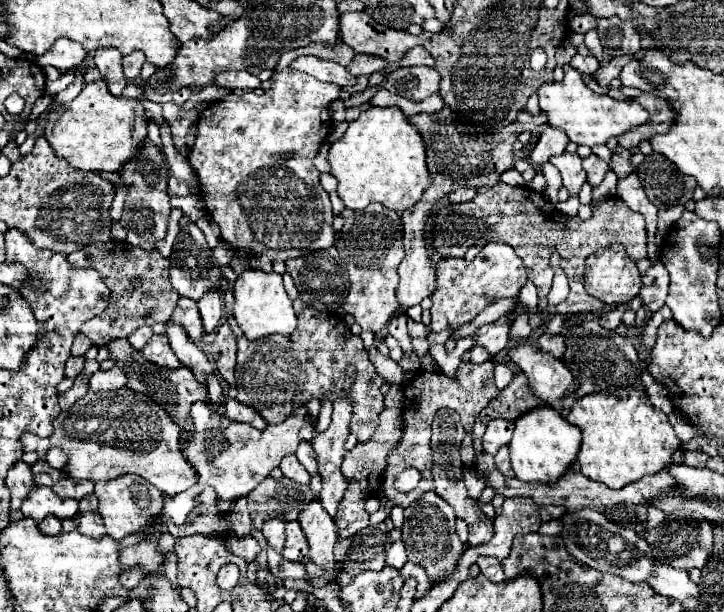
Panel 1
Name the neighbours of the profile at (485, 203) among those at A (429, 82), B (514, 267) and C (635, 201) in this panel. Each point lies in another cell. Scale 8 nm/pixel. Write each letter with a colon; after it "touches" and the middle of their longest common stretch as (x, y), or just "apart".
A: apart
B: touches (515, 252)
C: touches (642, 217)

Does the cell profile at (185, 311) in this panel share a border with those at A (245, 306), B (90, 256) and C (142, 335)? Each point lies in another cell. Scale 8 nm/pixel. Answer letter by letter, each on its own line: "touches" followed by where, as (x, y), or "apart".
A: apart
B: touches (174, 308)
C: apart

